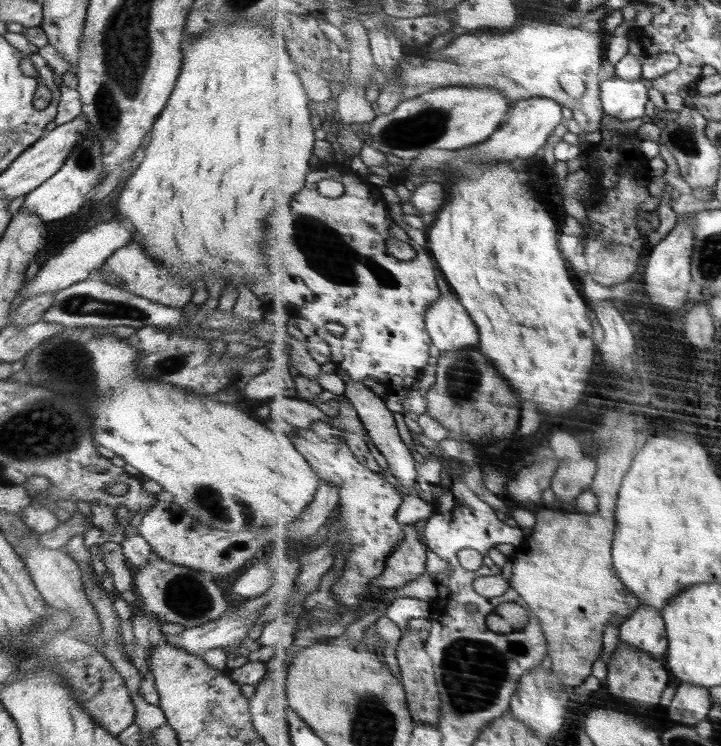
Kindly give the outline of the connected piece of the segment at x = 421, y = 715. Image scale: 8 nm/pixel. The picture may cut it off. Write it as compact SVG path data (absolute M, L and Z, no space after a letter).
M412 626L404 629L404 633L397 651L397 658L401 667L403 683L407 687L412 714L415 715L415 720L421 725L439 727L443 717L443 700L437 683L435 662L427 649L427 640L422 640L420 631Z

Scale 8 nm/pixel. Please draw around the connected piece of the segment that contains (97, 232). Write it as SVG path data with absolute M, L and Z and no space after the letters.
M124 220L100 222L92 230L83 232L73 241L68 243L58 255L52 256L42 265L36 277L30 279L23 289L24 298L38 296L44 293L54 293L93 277L93 273L99 269L104 261L119 248L130 243L133 238L133 230Z

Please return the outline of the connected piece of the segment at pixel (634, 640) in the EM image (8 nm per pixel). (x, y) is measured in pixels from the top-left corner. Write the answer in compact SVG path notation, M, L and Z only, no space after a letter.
M643 604L624 622L620 631L621 642L627 642L647 652L655 659L665 660L671 648L667 620L662 610Z

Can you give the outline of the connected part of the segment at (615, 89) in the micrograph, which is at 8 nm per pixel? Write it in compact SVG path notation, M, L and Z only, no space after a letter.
M618 76L604 81L602 97L606 114L621 120L650 118L650 87L644 81L644 78L632 80Z

